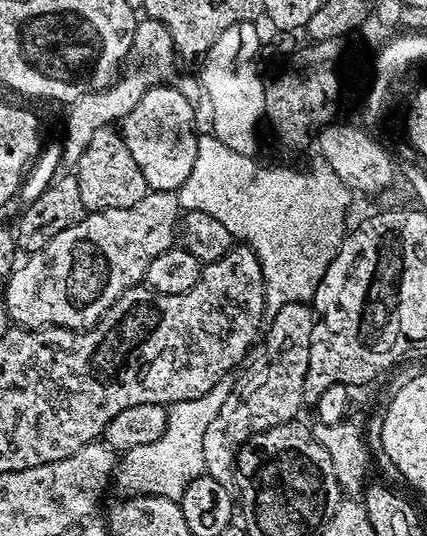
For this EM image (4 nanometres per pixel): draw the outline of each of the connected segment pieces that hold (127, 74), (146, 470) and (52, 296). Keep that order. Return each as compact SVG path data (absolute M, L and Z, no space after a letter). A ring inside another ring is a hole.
M151 18L141 19L134 30L134 42L130 46L128 61L123 65L119 79L101 92L82 94L82 98L67 105L68 121L64 124L64 138L62 137L63 163L74 166L78 158L82 158L82 150L86 150L90 138L94 138L94 130L123 121L130 110L134 110L146 90L175 81L172 79L176 76L176 60L178 61L176 43L173 42L168 27Z
M223 383L213 386L202 398L183 400L171 405L168 413L166 434L158 438L158 442L150 442L146 446L134 446L123 453L114 476L114 484L132 496L161 496L177 502L182 498L186 486L194 478L205 475L202 458L202 434L206 434L206 426L218 414L222 402L226 402L228 388Z
M151 190L138 202L126 210L102 210L88 212L74 226L62 230L42 250L31 253L28 261L21 263L8 277L4 288L4 304L8 307L11 323L25 328L63 326L83 330L92 328L106 310L127 288L135 288L144 280L144 272L158 254L173 247L178 240L178 225L182 220L180 197L176 192L153 192Z

